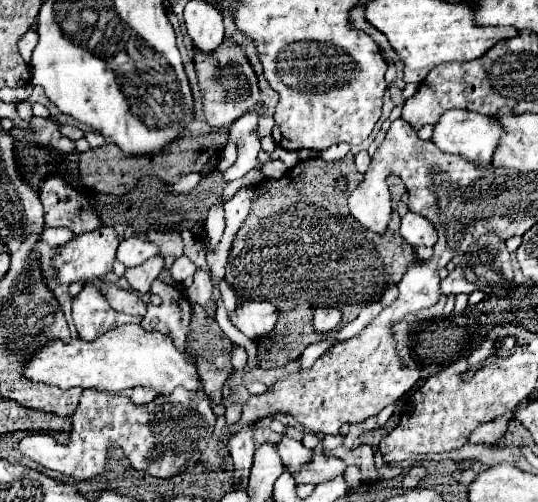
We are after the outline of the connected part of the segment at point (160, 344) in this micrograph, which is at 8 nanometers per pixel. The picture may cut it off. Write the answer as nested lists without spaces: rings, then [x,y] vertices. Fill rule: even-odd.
[[[137,324],[119,326],[91,342],[81,338],[71,338],[69,342],[63,340],[49,340],[41,346],[33,356],[27,358],[23,364],[23,376],[33,382],[51,384],[57,388],[95,388],[103,392],[119,394],[123,390],[131,390],[135,386],[147,386],[157,390],[159,394],[171,394],[177,386],[187,390],[201,390],[201,378],[193,364],[187,362],[185,354],[175,348],[171,338],[165,334],[147,332]]]

